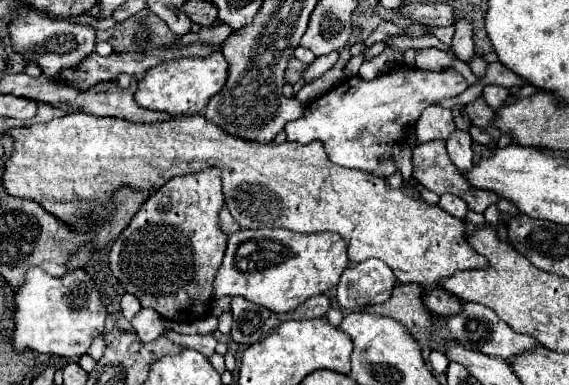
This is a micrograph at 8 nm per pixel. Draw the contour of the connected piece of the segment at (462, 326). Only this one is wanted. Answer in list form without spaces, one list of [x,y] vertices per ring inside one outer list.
[[[464,302],[458,316],[448,316],[448,318],[446,318],[446,328],[450,330],[450,334],[452,334],[462,346],[466,346],[466,348],[470,348],[470,350],[476,350],[476,352],[482,352],[482,354],[488,354],[488,356],[502,358],[502,360],[508,360],[508,358],[512,358],[514,354],[520,354],[520,352],[524,352],[524,350],[530,350],[530,348],[534,348],[534,346],[538,344],[532,336],[514,332],[504,320],[500,320],[500,318],[496,316],[494,310],[490,310],[488,306],[476,304],[476,302]]]

